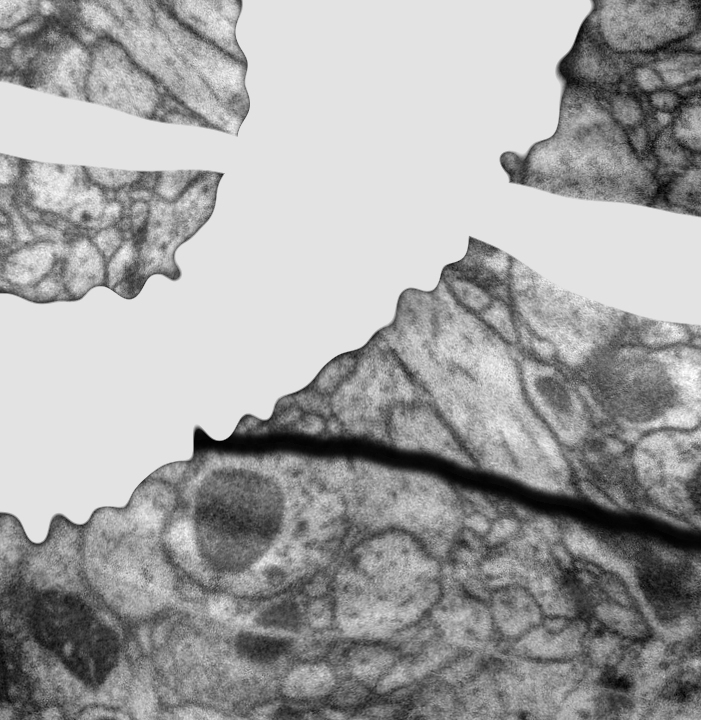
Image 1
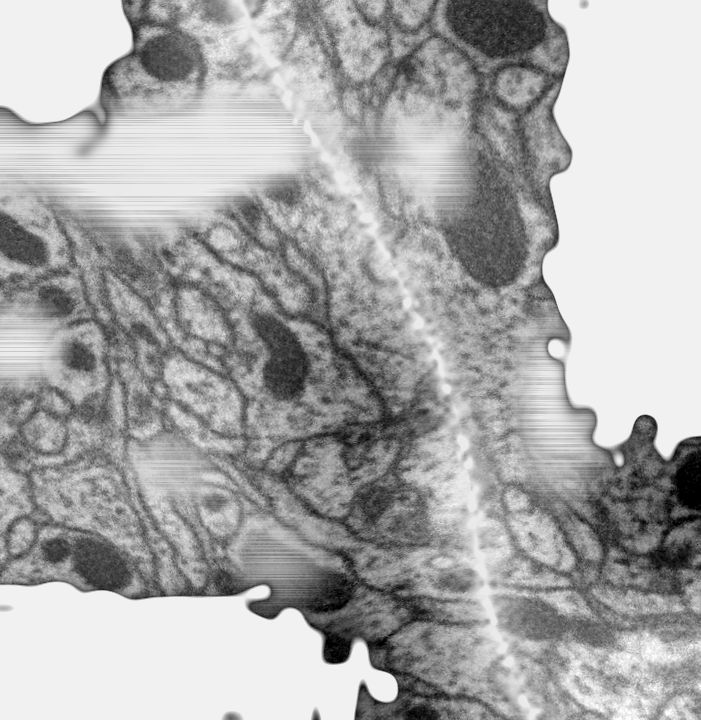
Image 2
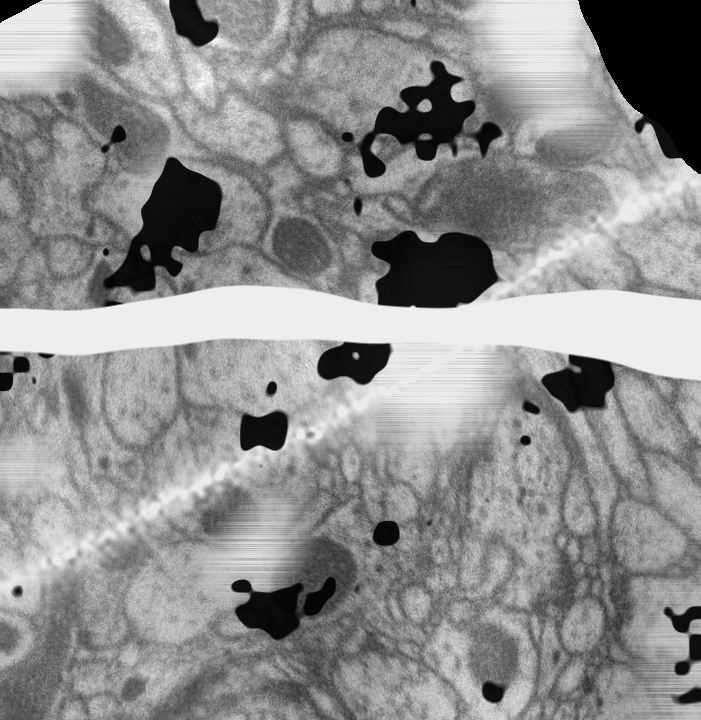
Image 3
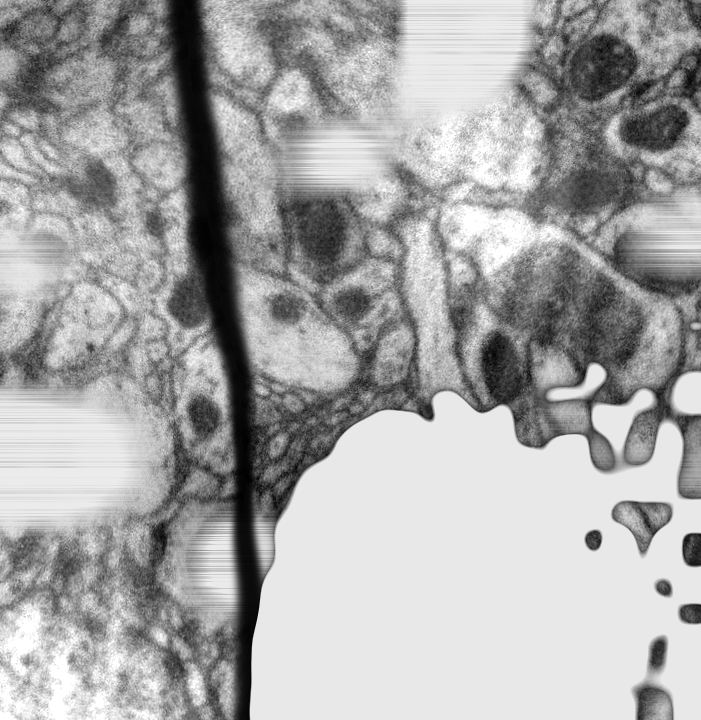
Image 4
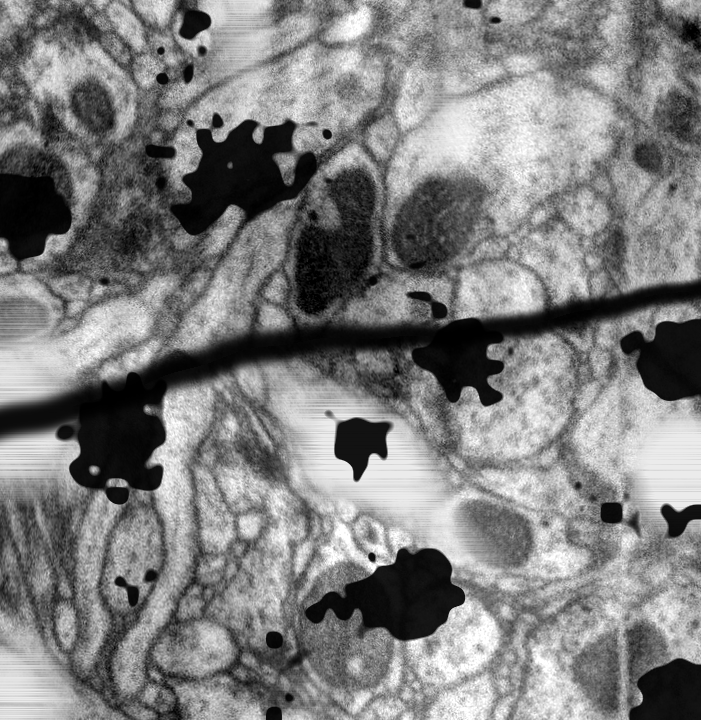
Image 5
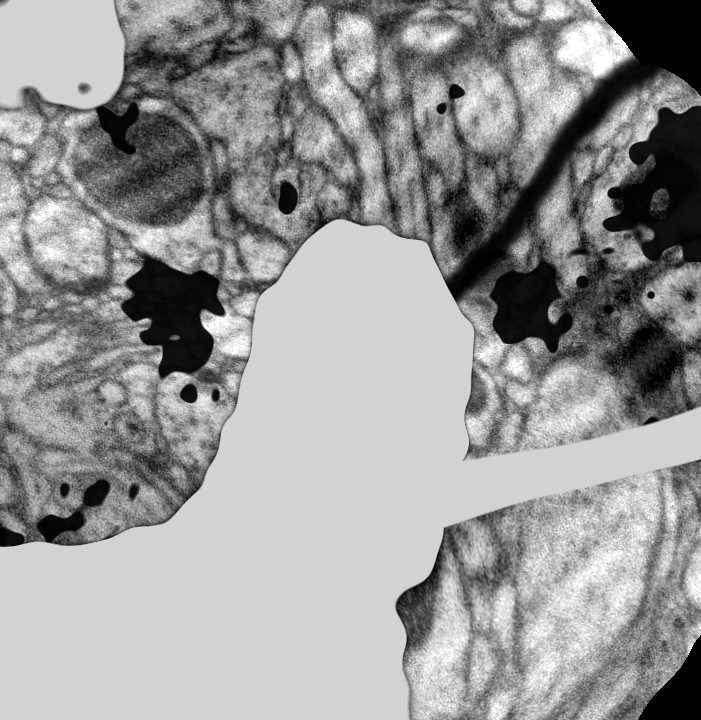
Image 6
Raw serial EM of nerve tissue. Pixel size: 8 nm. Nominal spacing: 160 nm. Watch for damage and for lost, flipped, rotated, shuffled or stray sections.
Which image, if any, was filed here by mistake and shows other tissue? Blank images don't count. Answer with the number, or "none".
2

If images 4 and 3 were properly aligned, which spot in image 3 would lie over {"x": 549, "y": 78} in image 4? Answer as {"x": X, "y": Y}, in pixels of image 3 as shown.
{"x": 414, "y": 17}

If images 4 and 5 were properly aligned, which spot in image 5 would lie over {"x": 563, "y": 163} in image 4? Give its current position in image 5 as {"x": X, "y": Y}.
{"x": 108, "y": 215}

